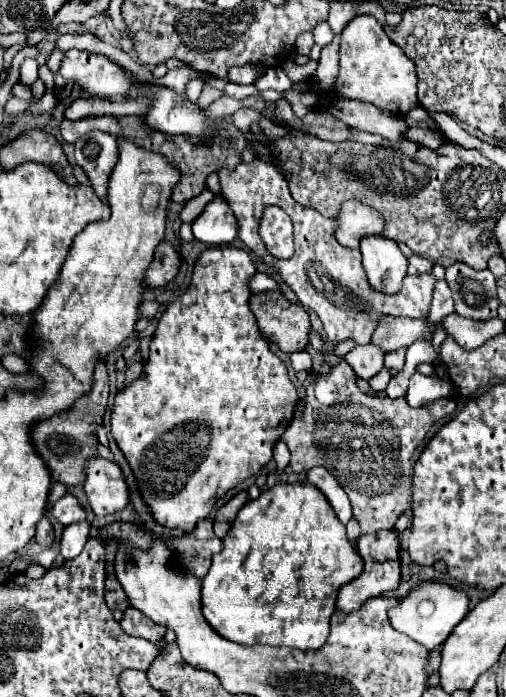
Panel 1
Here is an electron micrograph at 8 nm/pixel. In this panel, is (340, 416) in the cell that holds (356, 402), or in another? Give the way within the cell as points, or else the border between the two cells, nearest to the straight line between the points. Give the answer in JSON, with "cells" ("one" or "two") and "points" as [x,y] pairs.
{"cells":"one","points":[[350,411]]}

